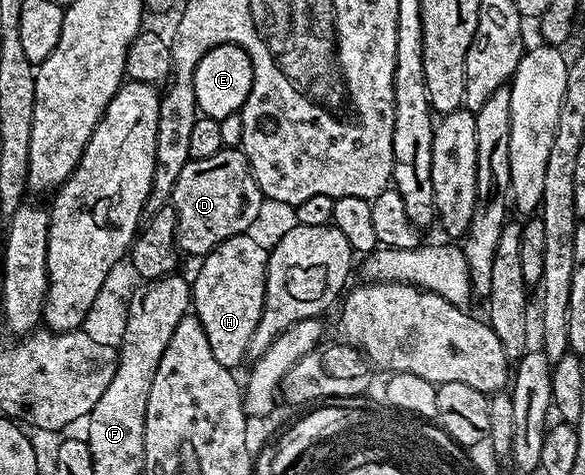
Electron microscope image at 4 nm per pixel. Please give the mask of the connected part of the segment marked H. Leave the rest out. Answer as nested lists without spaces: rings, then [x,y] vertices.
[[[249,232],[241,233],[221,241],[215,249],[201,258],[198,278],[192,281],[192,313],[200,319],[204,327],[204,335],[208,335],[208,347],[212,347],[212,355],[216,363],[225,369],[237,370],[237,365],[252,349],[250,340],[260,323],[260,315],[264,307],[264,286],[266,284],[267,246],[262,246]]]

